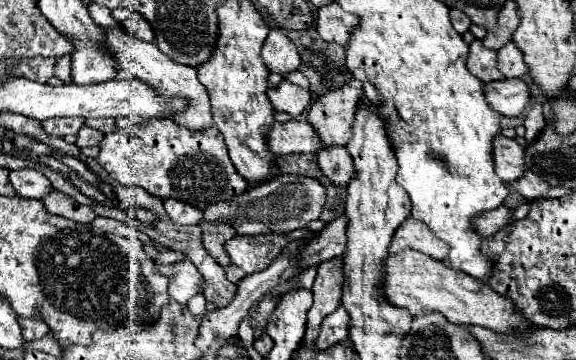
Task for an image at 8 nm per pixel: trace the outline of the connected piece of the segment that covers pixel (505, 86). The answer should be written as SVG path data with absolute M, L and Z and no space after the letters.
M502 79L484 85L486 99L492 109L502 115L516 117L520 115L530 103L530 87L522 79Z

